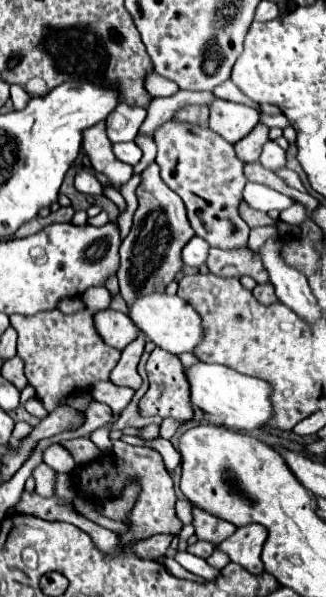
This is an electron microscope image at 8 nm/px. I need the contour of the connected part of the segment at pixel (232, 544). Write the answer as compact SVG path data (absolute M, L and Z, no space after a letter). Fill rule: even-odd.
M253 523L253 525L237 527L235 533L227 537L223 543L219 543L217 547L225 551L233 563L245 567L253 575L261 575L263 573L261 551L265 539L267 539L267 531L263 529L263 525Z

